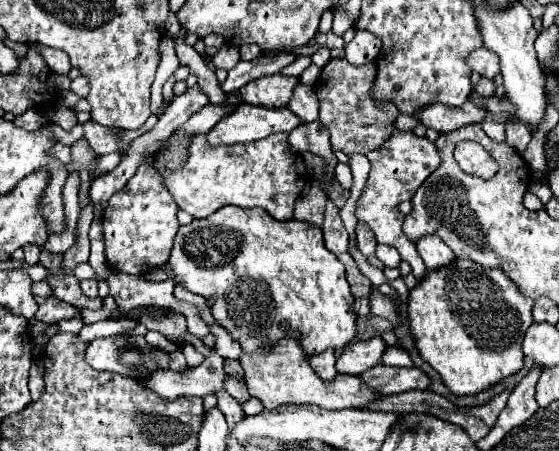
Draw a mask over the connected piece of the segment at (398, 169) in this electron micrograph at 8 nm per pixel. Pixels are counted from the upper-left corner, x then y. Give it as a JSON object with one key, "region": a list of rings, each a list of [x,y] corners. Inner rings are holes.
{"region":[[[394,131],[392,137],[380,149],[368,153],[368,159],[372,163],[372,171],[366,189],[358,199],[356,217],[372,227],[378,243],[392,245],[400,253],[400,257],[410,263],[414,277],[422,281],[426,275],[424,261],[418,255],[416,245],[402,233],[404,215],[396,207],[402,201],[410,201],[416,189],[426,181],[426,177],[440,167],[440,149],[436,149],[430,139],[418,137],[412,131]]]}

